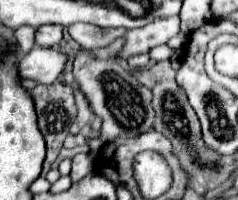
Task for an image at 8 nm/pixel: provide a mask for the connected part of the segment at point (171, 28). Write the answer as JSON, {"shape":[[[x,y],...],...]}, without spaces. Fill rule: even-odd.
{"shape":[[[166,16],[166,18],[156,18],[154,22],[128,30],[126,32],[126,46],[120,52],[122,58],[128,58],[132,54],[148,52],[154,46],[166,44],[170,38],[174,38],[180,32],[180,18],[178,16]]]}

